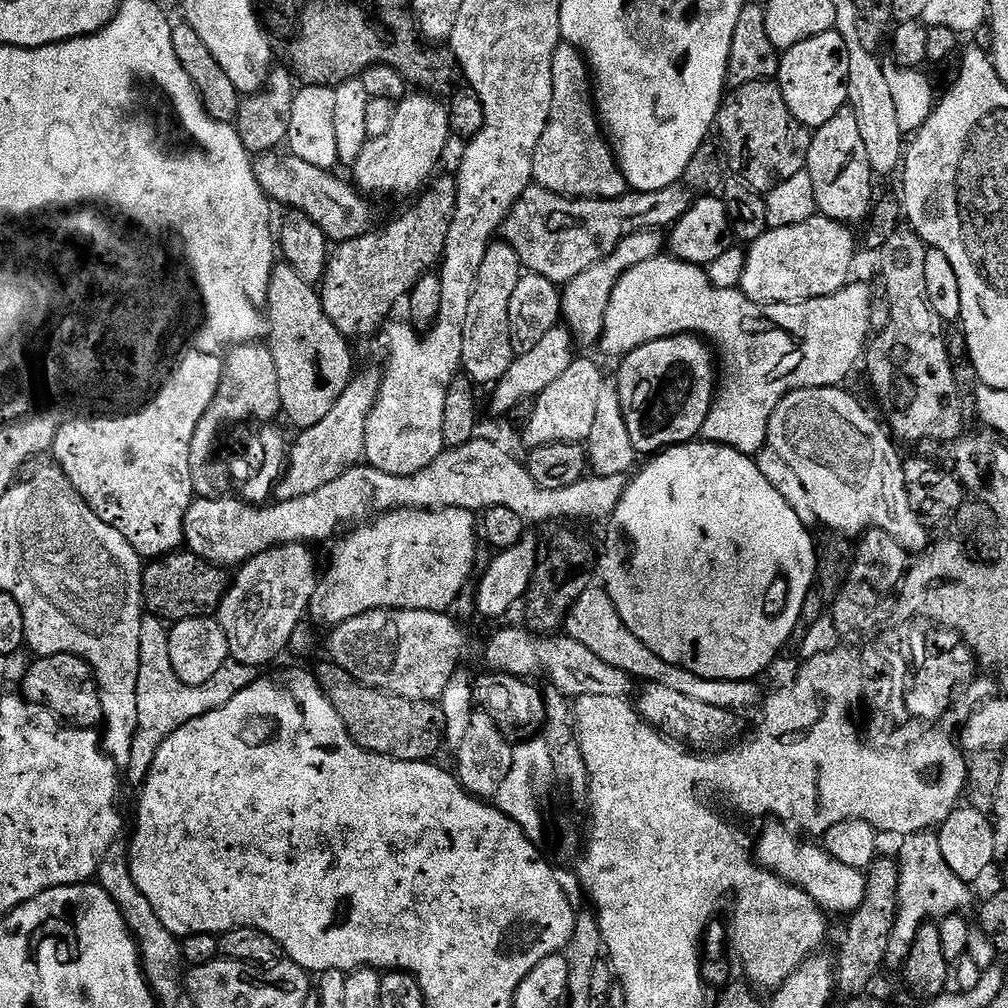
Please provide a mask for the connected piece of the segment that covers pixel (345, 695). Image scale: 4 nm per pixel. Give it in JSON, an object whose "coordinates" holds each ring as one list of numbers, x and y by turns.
{"coordinates":[[331,662,314,668,316,681,324,696,338,710,338,718,346,726,350,738,367,752,389,756,395,760,427,760,444,744,444,716,431,700,411,700,393,692,371,688,358,678,346,674,342,666]]}

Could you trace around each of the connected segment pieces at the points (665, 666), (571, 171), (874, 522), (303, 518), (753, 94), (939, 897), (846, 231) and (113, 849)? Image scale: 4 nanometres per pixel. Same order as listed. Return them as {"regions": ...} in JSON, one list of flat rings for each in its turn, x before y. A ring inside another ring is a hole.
{"regions":[[[589,586,584,593,579,596,572,607,566,613,566,632,567,635,574,637,578,642,582,642,582,646,586,646,586,650,591,650,594,654,598,654,598,658,602,658,604,662,610,662,610,666,614,666,627,672,633,678,639,678,642,682,652,681,661,683,667,689,673,689,677,693,685,695,685,697,695,698,704,705,718,706,737,714,743,713,743,708,752,708,761,703,762,692,760,696,759,683,756,680,719,680,718,678,702,678,698,674,694,674,690,670,686,670,677,664,666,662,658,654,654,654,654,650,650,650,650,646,646,646,646,642,631,632,626,626,626,622,622,622,622,618,618,614,618,610,614,606,614,602,610,598,607,588,603,586]],[[562,42,554,50,554,98,546,130,538,142,538,150,534,150,533,181,539,187,557,192,563,196,571,196,581,200,609,200,618,198,629,191,622,170,616,165,616,157,600,127,594,107,594,81,583,52,579,52,573,44]],[[843,387,799,388,782,398,768,419,767,447,778,450,793,468,814,502,814,514,825,529,845,534,863,534,869,528,886,530,910,554,920,554,929,547,929,529,910,506,906,494,904,460,896,453,897,445,888,444,889,433]],[[477,438,457,448,448,448,430,466,418,470,409,476,386,474,386,470,378,470,367,462,346,470,342,478,334,478,334,482,326,482,305,496,257,506,243,498,231,500,225,494,215,498,193,499,190,510,186,510,184,519,184,544,193,557,199,558,212,566,239,566,252,556,273,548,277,544,295,544,324,540,327,536,335,537,341,531,340,524,356,526,369,518,375,518,382,512,393,512,395,508,465,508,476,514,490,506,506,506,522,518,525,525,544,524,547,520,560,520,565,516,568,520,601,520,607,521,618,506,622,494,628,488,629,477,625,474,609,476,589,475,587,478,574,482,574,486,566,486,562,490,546,490,546,486,538,486,534,478,530,478,527,467,520,464,504,448,499,448,492,440]],[[775,79,746,82,746,86,731,89,720,106,718,132,719,128,719,139,723,143,731,171,754,191,767,194,774,186,786,182,786,178,794,178,794,174,805,171,812,132,800,124,794,114,790,114,790,106,786,106,786,98,782,98,782,90]],[[935,831,913,832,903,837,898,855,900,873,898,874,898,892,896,902,897,929,908,928,909,937,916,936,921,925,936,922,946,916,963,913,963,908,972,904,973,885,967,880,958,878,950,870,946,858,942,858,940,837]],[[815,215,806,222,802,222,798,226,786,226,785,228,774,228,762,234,762,238,751,241,747,245,746,251,746,270,742,270,742,282,740,283,740,291,746,294,746,298,750,298,759,304,803,304,806,300,817,300,823,296,832,296,838,290,842,290,844,285,849,283,852,272,852,259,856,256,856,240,852,237,853,229,846,224,840,224,837,220,831,220,822,215]],[[123,843,112,844,102,858,98,883,106,890,106,894,110,894,110,898,114,898,126,926,132,931,136,946,140,949,140,965,144,967,144,976,152,987,153,996,161,1005,178,1003,180,996,182,1000,182,985,186,980,186,965,184,955,180,953,180,940,170,934,166,926,162,926,158,914,154,914,154,906,150,906,149,900,146,899,146,894,142,894,142,890,134,886,134,878,128,865,128,849]]]}

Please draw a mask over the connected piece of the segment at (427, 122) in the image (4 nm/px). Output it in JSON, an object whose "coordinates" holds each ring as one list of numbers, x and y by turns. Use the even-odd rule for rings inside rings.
{"coordinates":[[427,94,405,96,397,103,394,122,390,122,386,134,371,137,366,142,366,146,362,146,362,154,358,154,356,163,351,165,350,172,356,175,354,177,356,187,372,198,377,198,376,196,404,196,407,192,416,191,419,193,433,179,432,171,439,166,440,159,444,156,444,147,447,146,451,136,452,127,448,117,448,105,443,99]]}

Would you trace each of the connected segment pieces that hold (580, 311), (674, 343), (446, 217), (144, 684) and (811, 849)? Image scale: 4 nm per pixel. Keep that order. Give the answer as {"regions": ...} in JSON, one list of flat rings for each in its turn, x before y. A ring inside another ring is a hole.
{"regions":[[[641,228,638,232,632,232,625,236,624,241,594,266,588,270,582,270,578,278,574,278,569,284,563,285,560,294,560,314,563,323,573,334,575,343,584,348,599,345,600,335,604,329,606,306,610,306,610,294,614,294,614,286,626,270,646,262,650,258,661,255,666,248,666,236,663,231,650,228]],[[685,334,683,336,671,336,665,340,655,340,646,346,635,348,633,352,627,353,619,361,619,364,621,363,620,373,615,373,615,385,618,394,622,398,622,410,626,418,626,430,630,430,630,442,634,442,637,453,644,454,644,452,648,452,647,454,655,454,663,452,664,449,671,448,677,444,687,444,695,441,703,433,704,423,710,414,710,406,712,405,714,395,714,368,712,372,712,360,714,361,713,353,710,351,709,345,701,337,695,334]],[[451,175,438,180,405,216,390,221,385,228,377,227,364,236,337,243,331,249,318,291,324,313,342,335,375,337,389,319,392,307,407,297,418,278,443,261,448,222,456,209,456,181]],[[145,615,142,622,142,642,140,643,140,665,138,666,138,726,134,734,134,748,130,750,130,762,126,769,126,780,135,786,143,785,150,766,158,754,158,746,181,728,186,722,198,718,215,708,226,706,234,694,246,690,258,678,257,669,249,664,229,662,224,664,210,678,210,682,190,686,174,674,170,666,170,646,168,645,169,629,165,621,158,616]],[[768,823,772,824,765,826,760,841,755,841,754,844,754,856,759,863,782,879,797,884,803,892,814,898,825,913,851,914,854,910,858,910,858,906,862,906,862,898,866,898,866,875,861,869,851,868,832,859,830,853,819,843,803,844,787,823]]]}

